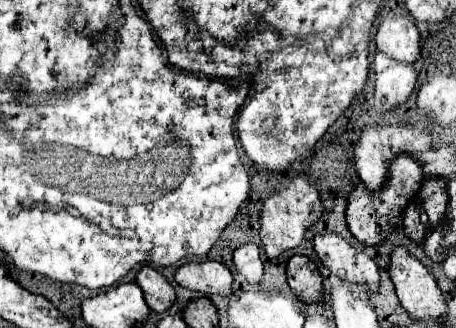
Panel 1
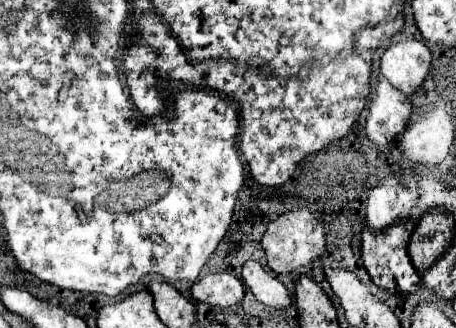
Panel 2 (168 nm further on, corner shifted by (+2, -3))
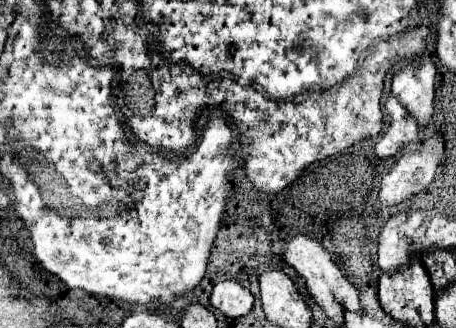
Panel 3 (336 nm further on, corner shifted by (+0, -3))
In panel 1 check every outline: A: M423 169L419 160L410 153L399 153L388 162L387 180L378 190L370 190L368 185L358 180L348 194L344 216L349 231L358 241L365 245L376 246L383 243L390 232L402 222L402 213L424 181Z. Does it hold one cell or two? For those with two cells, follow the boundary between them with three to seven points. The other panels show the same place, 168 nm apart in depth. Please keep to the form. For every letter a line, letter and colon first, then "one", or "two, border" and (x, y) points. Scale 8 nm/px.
A: one

